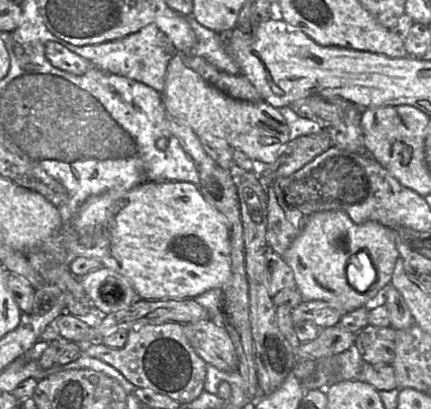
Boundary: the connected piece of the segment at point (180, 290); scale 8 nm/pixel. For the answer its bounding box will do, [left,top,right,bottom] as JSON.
[67,181,231,299]

